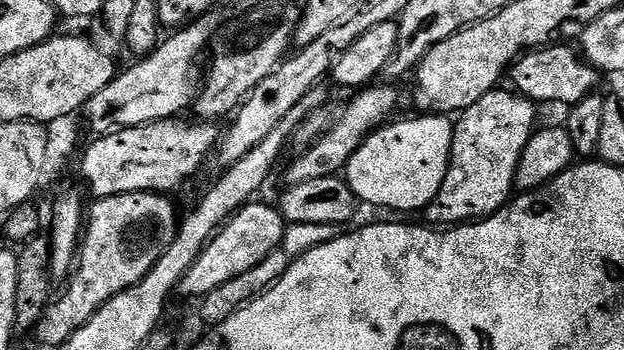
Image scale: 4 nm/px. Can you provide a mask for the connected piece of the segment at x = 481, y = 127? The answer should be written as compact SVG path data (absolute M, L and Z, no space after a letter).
M513 90L489 91L476 105L461 112L454 123L448 173L440 193L426 206L425 222L438 229L487 219L505 207L515 194L514 178L524 153L524 145L534 136L535 104Z

